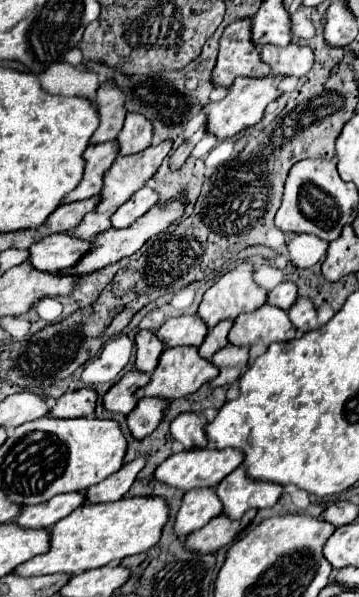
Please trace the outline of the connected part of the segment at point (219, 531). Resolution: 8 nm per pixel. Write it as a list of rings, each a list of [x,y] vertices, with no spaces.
[[[249,510],[241,520],[229,520],[225,516],[215,516],[207,526],[195,530],[187,536],[185,548],[199,554],[215,554],[219,548],[235,542],[235,538],[247,528],[255,518],[255,510]]]

